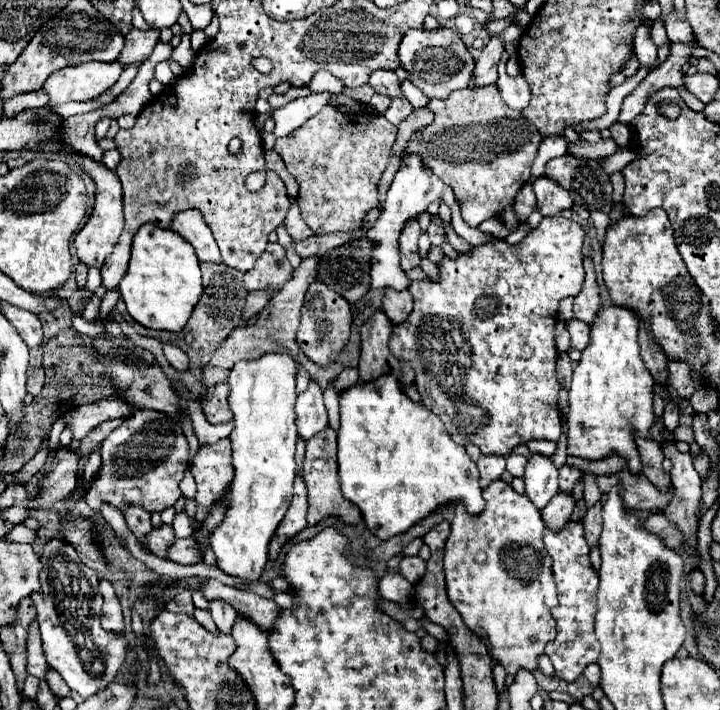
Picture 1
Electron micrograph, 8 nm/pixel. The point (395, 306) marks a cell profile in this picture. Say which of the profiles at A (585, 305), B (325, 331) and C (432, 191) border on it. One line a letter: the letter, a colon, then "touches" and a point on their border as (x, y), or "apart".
A: apart
B: apart
C: touches (396, 289)

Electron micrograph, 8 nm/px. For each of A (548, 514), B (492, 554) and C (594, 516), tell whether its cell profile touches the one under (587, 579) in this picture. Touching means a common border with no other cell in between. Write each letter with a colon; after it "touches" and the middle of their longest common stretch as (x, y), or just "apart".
A: touches (556, 531)
B: touches (555, 587)
C: touches (585, 536)

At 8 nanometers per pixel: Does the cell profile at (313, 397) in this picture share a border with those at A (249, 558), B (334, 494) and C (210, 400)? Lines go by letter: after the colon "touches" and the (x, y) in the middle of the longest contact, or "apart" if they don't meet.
A: touches (295, 417)
B: touches (317, 434)
C: apart

